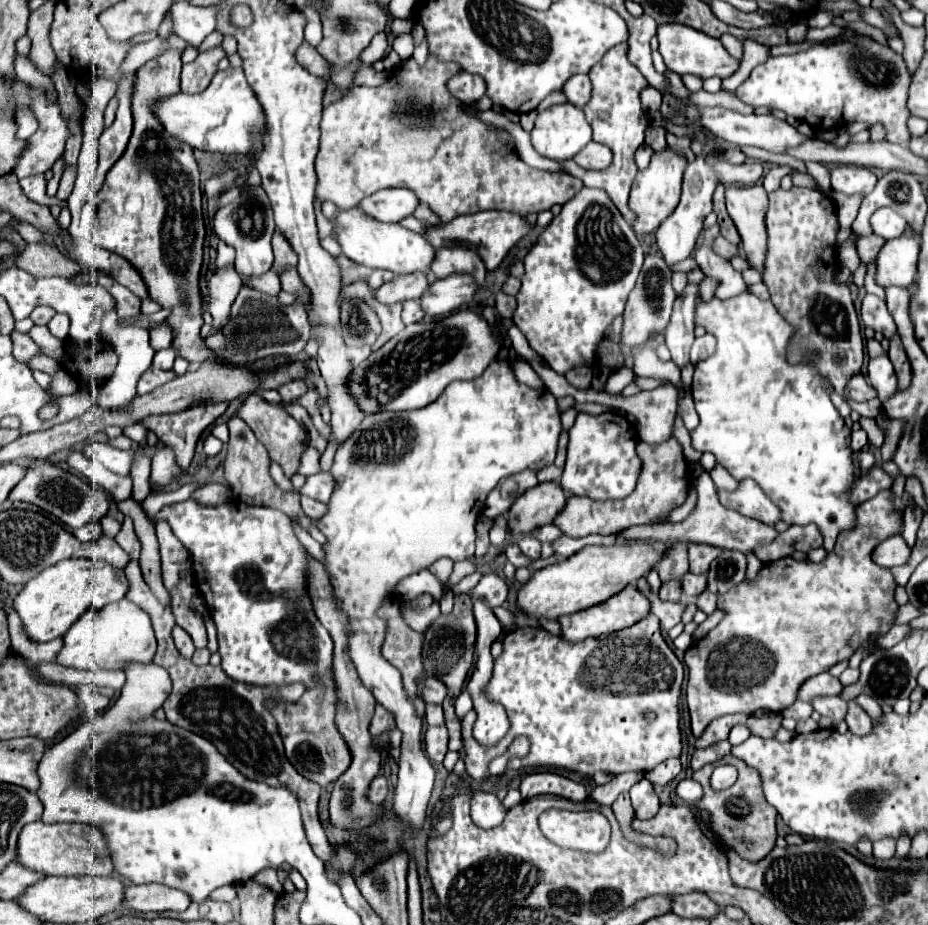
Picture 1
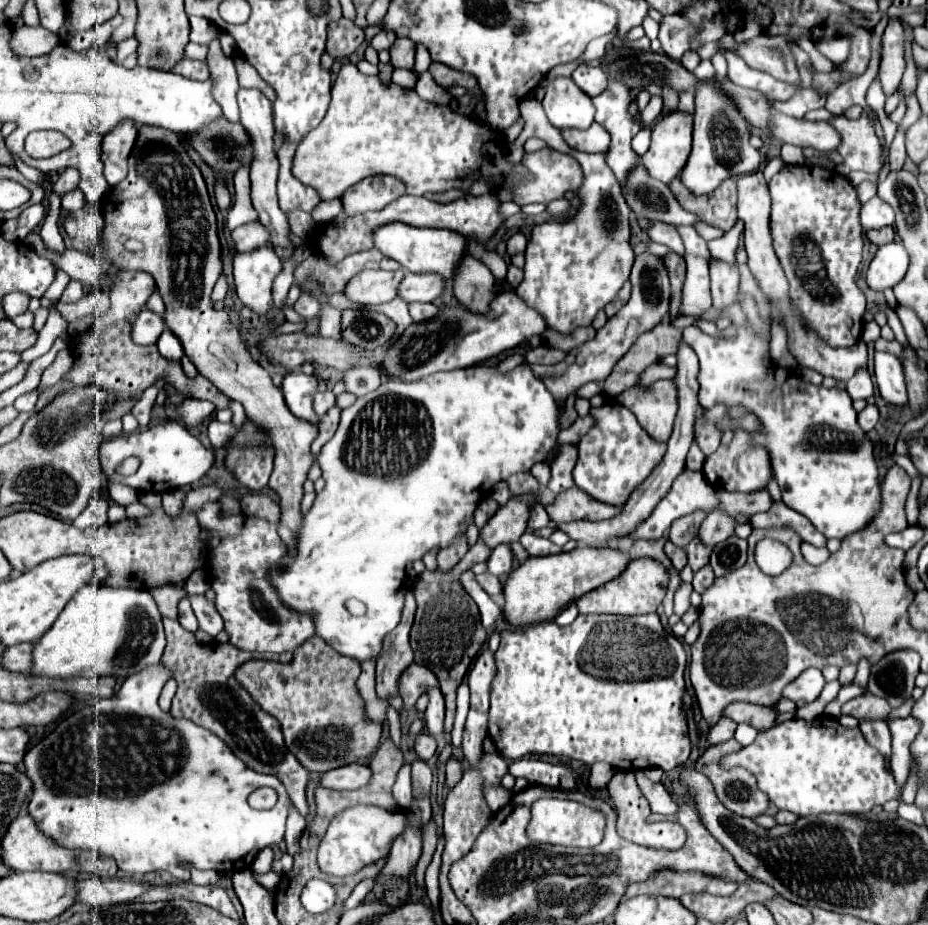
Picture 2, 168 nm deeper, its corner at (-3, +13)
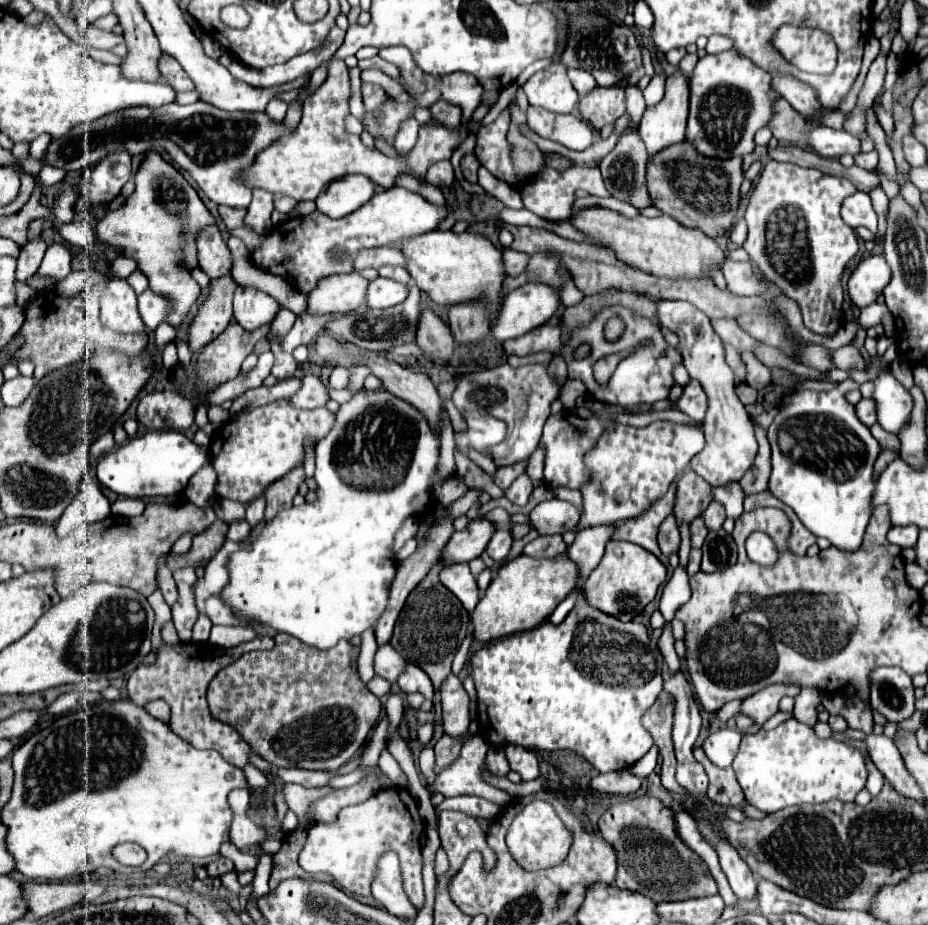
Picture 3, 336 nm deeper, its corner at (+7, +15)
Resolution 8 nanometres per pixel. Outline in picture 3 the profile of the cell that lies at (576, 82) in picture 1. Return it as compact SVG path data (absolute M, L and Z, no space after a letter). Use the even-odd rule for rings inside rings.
M569 69L569 79L571 79L575 91L579 93L579 97L587 95L591 89L597 87L595 79L587 71L581 71L581 69Z

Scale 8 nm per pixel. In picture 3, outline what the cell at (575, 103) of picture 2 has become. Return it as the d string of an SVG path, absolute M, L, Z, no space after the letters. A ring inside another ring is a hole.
M559 61L551 63L547 69L535 73L525 85L523 85L527 99L531 105L543 107L553 113L571 113L575 111L575 105L579 101L577 91L573 89L567 67Z

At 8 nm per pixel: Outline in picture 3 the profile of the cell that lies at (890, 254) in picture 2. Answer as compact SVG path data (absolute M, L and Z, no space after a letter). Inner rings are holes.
M871 255L863 259L857 265L857 269L851 273L847 283L849 299L853 301L853 305L863 309L875 303L877 297L883 293L885 285L889 283L891 279L889 275L891 275L891 269L885 265L883 255Z

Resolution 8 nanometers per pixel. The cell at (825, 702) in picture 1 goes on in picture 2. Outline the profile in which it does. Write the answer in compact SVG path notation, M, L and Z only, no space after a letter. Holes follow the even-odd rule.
M871 693L851 699L841 707L843 715L853 715L855 719L867 719L869 715L873 715L873 719L885 719L889 711L891 711L891 705L885 699L875 697Z

